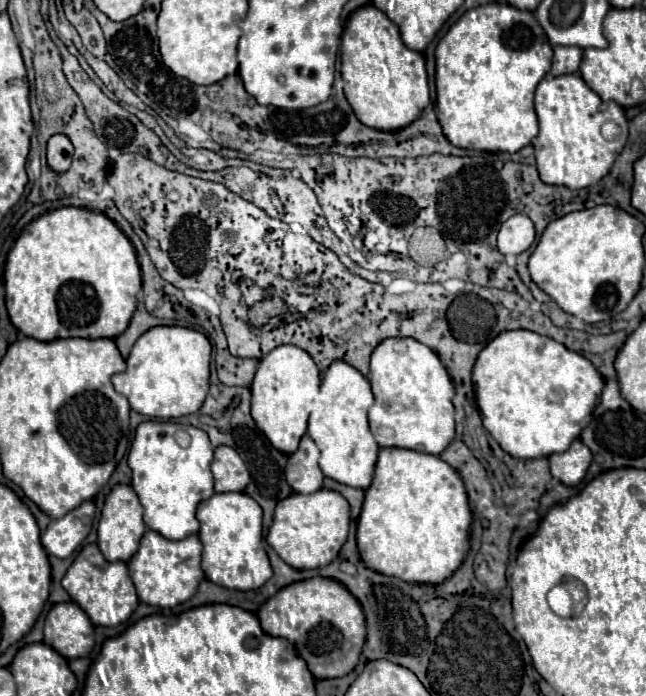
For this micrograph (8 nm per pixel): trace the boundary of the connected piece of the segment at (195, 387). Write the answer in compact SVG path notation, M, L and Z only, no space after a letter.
M152 326L136 340L136 344L126 360L128 368L122 374L114 374L112 384L120 394L124 394L128 398L130 408L136 412L150 416L150 418L158 418L158 420L180 418L180 416L196 412L208 394L210 354L212 354L212 344L198 330L182 328L182 326Z

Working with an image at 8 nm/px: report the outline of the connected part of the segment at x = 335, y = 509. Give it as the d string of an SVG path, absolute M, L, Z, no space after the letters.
M322 488L322 490L314 492L314 494L292 494L290 498L286 498L286 502L278 502L278 510L274 510L274 522L270 526L266 542L292 568L298 568L298 570L320 568L320 566L330 564L338 556L342 544L346 542L348 528L350 528L350 508L348 508L348 502L344 500L344 496L340 492Z

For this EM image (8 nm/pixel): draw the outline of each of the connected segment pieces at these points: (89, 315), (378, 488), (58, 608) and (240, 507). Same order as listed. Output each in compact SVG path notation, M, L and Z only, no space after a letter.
M64 206L38 216L22 230L8 254L4 282L10 320L22 334L42 342L56 338L116 338L128 328L136 310L140 266L134 246L106 214Z
M380 448L374 468L374 480L366 490L356 532L358 552L368 568L386 576L402 578L406 582L438 584L462 564L468 552L470 522L472 514L466 488L452 466L432 454L406 448Z
M74 602L54 604L46 616L44 642L64 658L86 656L94 646L94 624Z
M246 492L214 494L198 504L198 536L204 544L202 570L208 580L232 590L256 590L270 576L272 566L262 542L262 508Z

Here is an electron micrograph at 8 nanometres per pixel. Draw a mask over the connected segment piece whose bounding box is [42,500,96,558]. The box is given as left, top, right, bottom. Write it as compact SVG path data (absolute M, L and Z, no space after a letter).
M82 502L78 508L70 510L66 516L52 520L42 534L42 546L46 552L58 556L58 558L68 558L80 542L88 536L92 528L92 518L94 518L94 502Z

